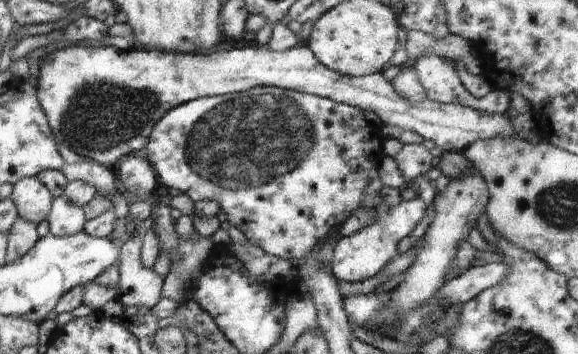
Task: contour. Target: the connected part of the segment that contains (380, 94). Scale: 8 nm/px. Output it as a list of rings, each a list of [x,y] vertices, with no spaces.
[[[72,45],[57,49],[48,56],[49,59],[40,60],[37,97],[48,117],[50,128],[53,128],[54,140],[70,148],[72,152],[106,168],[114,169],[120,163],[120,159],[144,148],[148,144],[151,130],[170,109],[200,97],[239,93],[261,86],[292,89],[300,93],[326,97],[337,103],[361,108],[363,111],[372,110],[380,117],[382,124],[398,126],[403,131],[417,132],[423,139],[433,140],[435,146],[440,146],[444,151],[465,150],[476,139],[517,136],[506,114],[488,116],[470,107],[439,103],[428,98],[421,101],[406,100],[395,91],[390,81],[384,79],[382,73],[361,77],[340,74],[326,68],[308,46],[294,46],[284,52],[262,51],[257,50],[256,47],[246,46],[234,47],[232,50],[212,50],[210,54],[199,55],[139,47],[120,50],[110,45],[98,47]]]

